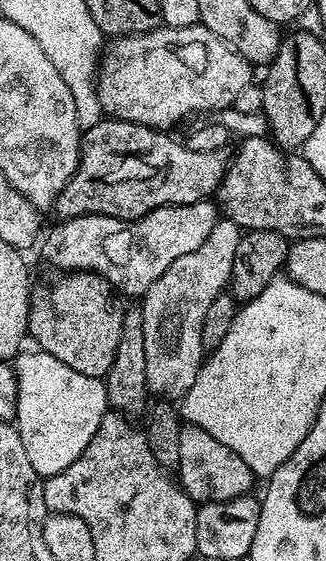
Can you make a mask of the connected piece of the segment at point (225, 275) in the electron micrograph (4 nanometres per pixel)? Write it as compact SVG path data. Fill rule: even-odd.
M217 219L214 230L210 230L210 238L198 246L198 250L190 250L190 254L182 254L150 286L150 290L142 297L142 342L146 345L146 382L149 393L156 398L167 398L179 401L194 386L194 378L198 378L200 365L206 359L206 350L202 346L202 322L205 321L206 310L218 296L229 287L234 266L234 250L238 250L238 242L242 229L233 220Z

